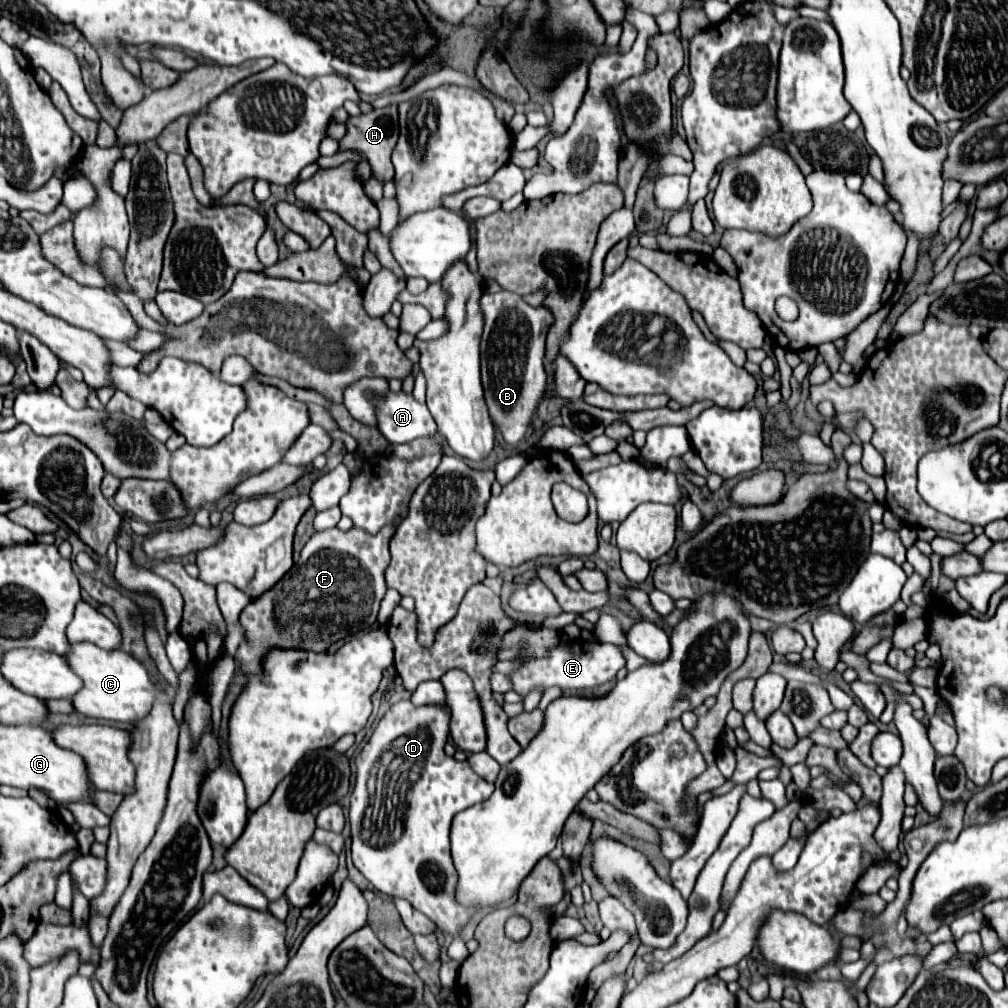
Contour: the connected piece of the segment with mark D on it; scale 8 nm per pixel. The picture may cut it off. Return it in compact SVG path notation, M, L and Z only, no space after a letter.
M410 701L394 703L386 711L368 743L356 755L356 785L350 795L350 829L352 863L378 891L406 899L444 933L458 935L474 915L474 909L466 909L454 901L458 875L450 857L450 823L456 813L486 801L492 795L494 785L478 777L468 761L456 761L444 753L448 719L450 713L446 709L414 707Z

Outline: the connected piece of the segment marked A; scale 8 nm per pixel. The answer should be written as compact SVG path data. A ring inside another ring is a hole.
M366 391L366 397L376 407L380 433L390 443L410 443L436 431L436 423L424 403L418 403L412 393L386 391L382 395Z

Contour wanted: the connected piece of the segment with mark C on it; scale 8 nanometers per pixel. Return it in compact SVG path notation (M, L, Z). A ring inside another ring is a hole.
M84 643L74 645L74 653L68 653L66 659L74 673L78 673L84 681L84 687L78 695L72 697L74 709L86 717L106 719L106 721L122 721L122 723L138 723L142 721L150 707L156 701L156 685L146 671L146 667L128 655L126 651L104 651L96 645Z

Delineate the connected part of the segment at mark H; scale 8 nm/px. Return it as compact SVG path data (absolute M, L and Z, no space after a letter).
M390 105L384 109L372 109L370 113L360 115L360 117L350 117L348 119L348 133L340 141L340 151L346 151L346 149L360 151L366 157L366 161L370 163L372 175L382 185L386 185L394 177L390 155L396 147L396 141L398 141L398 109L396 109L396 105Z

